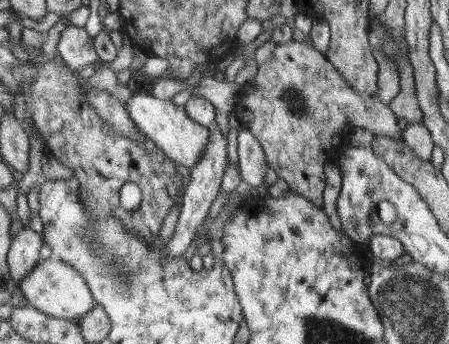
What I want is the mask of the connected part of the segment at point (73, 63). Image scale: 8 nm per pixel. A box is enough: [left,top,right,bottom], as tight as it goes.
[57,27,100,71]

